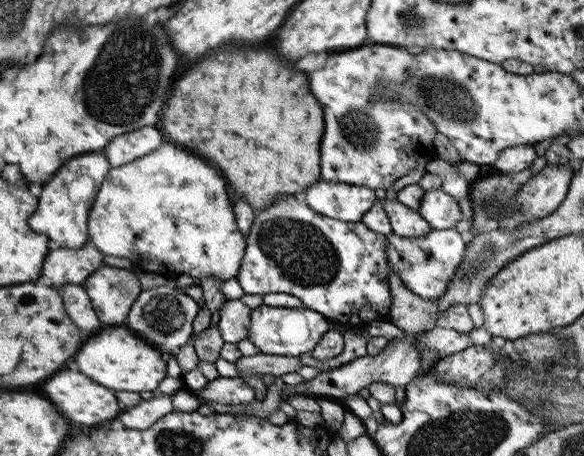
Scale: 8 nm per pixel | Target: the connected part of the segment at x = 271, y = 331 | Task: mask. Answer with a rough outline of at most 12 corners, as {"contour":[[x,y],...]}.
{"contour":[[306,307],[250,309],[258,353],[311,353],[328,321]]}

